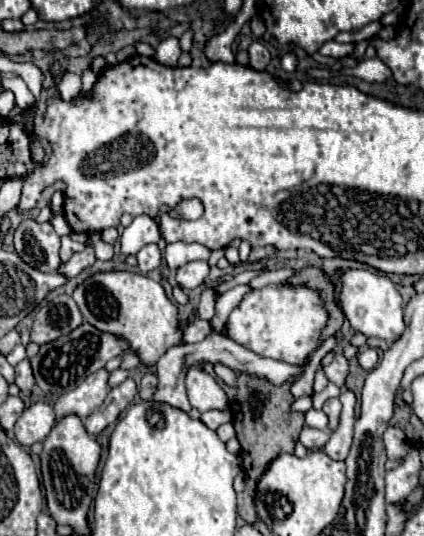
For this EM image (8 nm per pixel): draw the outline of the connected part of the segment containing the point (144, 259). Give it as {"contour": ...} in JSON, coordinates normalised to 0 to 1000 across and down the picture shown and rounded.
{"contour":[[[349,455],[349,459],[340,459],[340,463],[321,474],[321,481],[325,481],[325,500],[330,500],[335,507],[354,507],[354,504],[363,504],[363,500],[377,496],[382,474],[377,474],[377,463],[373,463],[368,455]]]}

